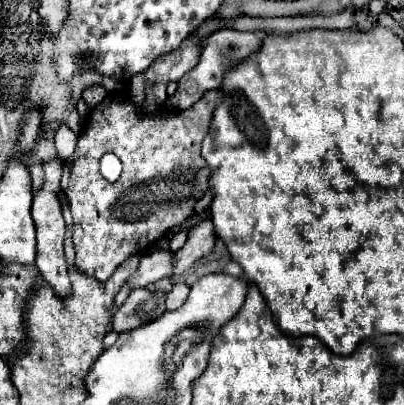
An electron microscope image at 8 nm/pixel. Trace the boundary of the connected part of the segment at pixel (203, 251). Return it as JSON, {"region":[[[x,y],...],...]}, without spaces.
{"region":[[[205,220],[199,226],[195,226],[189,232],[189,238],[187,238],[185,246],[181,250],[173,252],[171,278],[179,278],[195,260],[199,260],[201,256],[207,256],[213,250],[213,244],[215,244],[213,224],[209,220]]]}

